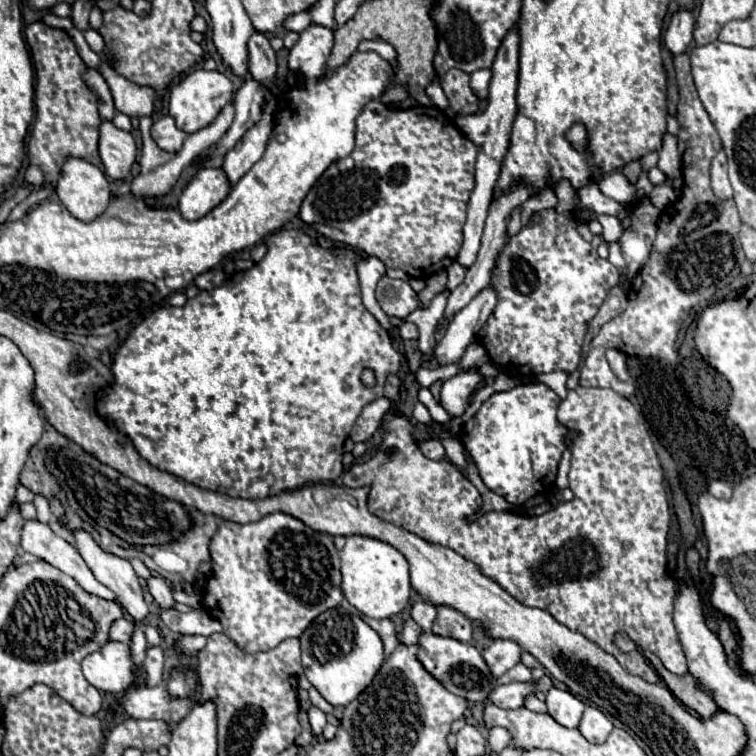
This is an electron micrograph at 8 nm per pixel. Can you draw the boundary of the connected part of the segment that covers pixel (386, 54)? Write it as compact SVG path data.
M360 41L360 45L358 45L358 49L361 52L363 51L376 51L380 57L384 57L388 63L392 63L394 67L396 67L396 51L394 51L394 47L390 45L390 43L386 43L386 41Z

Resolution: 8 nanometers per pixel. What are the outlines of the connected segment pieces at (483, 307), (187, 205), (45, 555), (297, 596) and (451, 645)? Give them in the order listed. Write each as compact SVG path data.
M492 289L480 291L476 299L468 307L464 307L448 325L444 337L434 349L434 355L440 365L458 363L470 343L476 341L476 333L486 323L488 315L494 311L496 305L496 293Z
M200 169L182 191L178 211L184 219L196 221L220 205L228 193L230 185L222 169Z
M26 521L22 529L22 549L74 577L88 593L100 595L102 599L116 600L114 592L98 583L92 571L88 571L88 565L80 559L80 553L68 541L58 537L48 525L40 521Z
M270 513L264 519L256 521L256 523L234 523L234 521L224 521L218 531L214 533L214 537L210 539L210 563L212 563L212 575L206 583L204 589L204 597L202 597L202 605L206 611L210 611L212 617L216 617L224 629L224 633L246 653L260 653L260 651L270 651L274 649L280 641L288 639L288 637L300 637L302 631L308 627L308 623L312 623L312 619L320 613L324 613L326 609L336 607L342 601L342 589L340 589L340 557L338 557L338 549L334 547L334 541L328 533L320 533L310 529L308 525L304 525L300 519L288 515L288 513Z
M422 631L418 635L416 645L418 645L418 661L450 693L454 693L458 697L464 697L468 701L484 701L484 699L488 699L490 691L494 689L494 677L488 671L482 655L480 655L480 651L474 645L456 641L452 637L442 637L442 635L426 633L426 631Z

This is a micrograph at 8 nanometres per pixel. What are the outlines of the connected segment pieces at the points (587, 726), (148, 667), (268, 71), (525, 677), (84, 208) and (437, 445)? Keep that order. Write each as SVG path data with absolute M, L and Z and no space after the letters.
M586 707L582 721L578 725L580 733L590 741L590 743L604 743L612 731L612 721L596 707Z
M152 647L146 651L144 659L144 673L146 673L146 687L162 685L162 671L164 671L164 655L160 647Z
M254 33L248 41L250 75L254 79L260 79L264 87L272 87L276 77L276 53L268 43L268 37L262 33Z
M518 663L516 667L512 667L510 671L506 671L502 677L496 679L498 683L512 683L512 681L530 681L530 669L522 663Z
M68 159L64 163L56 193L70 215L84 223L100 217L110 201L110 185L104 171L84 159Z
M438 439L424 441L424 443L420 445L420 449L424 451L426 457L430 457L430 459L434 459L434 461L442 461L442 459L446 457L446 455L444 455L444 447L442 447L442 443L440 443Z

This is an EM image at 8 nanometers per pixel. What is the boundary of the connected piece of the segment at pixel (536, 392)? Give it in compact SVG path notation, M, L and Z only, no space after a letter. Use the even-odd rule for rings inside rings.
M544 383L518 385L510 391L494 393L488 401L482 403L480 411L462 427L462 433L460 433L462 445L476 461L482 481L488 485L488 489L502 495L512 505L522 505L524 501L534 497L538 491L542 491L544 487L556 481L562 453L566 451L568 441L574 439L576 435L574 431L570 431L556 419L558 405L560 405L560 397L550 387L544 387Z

